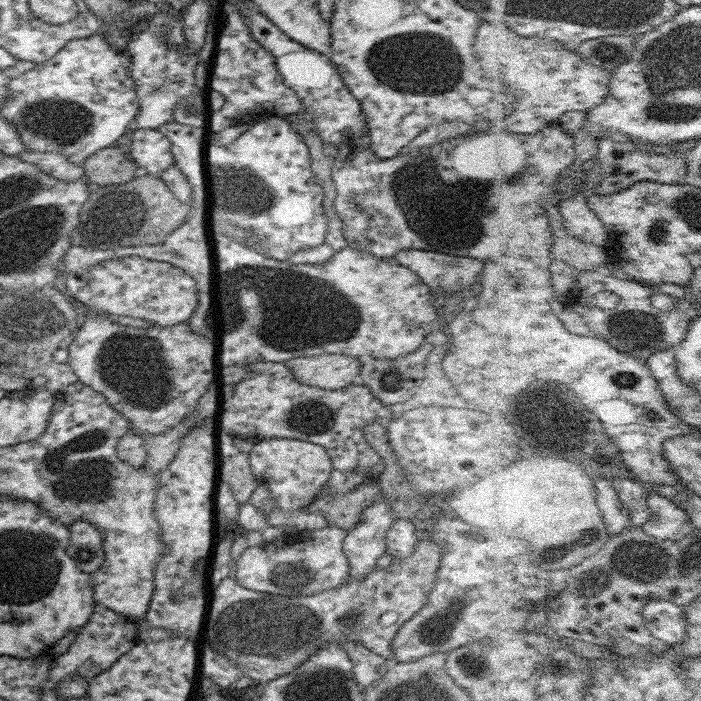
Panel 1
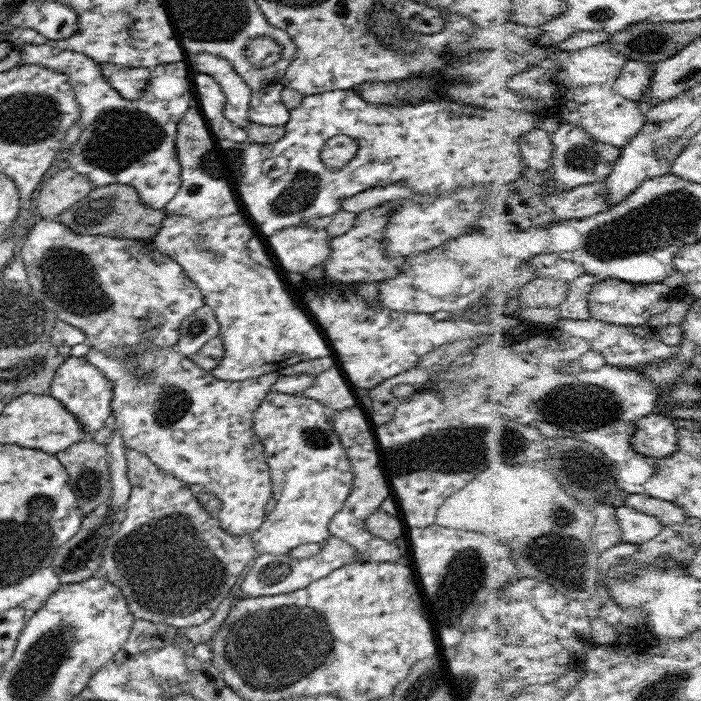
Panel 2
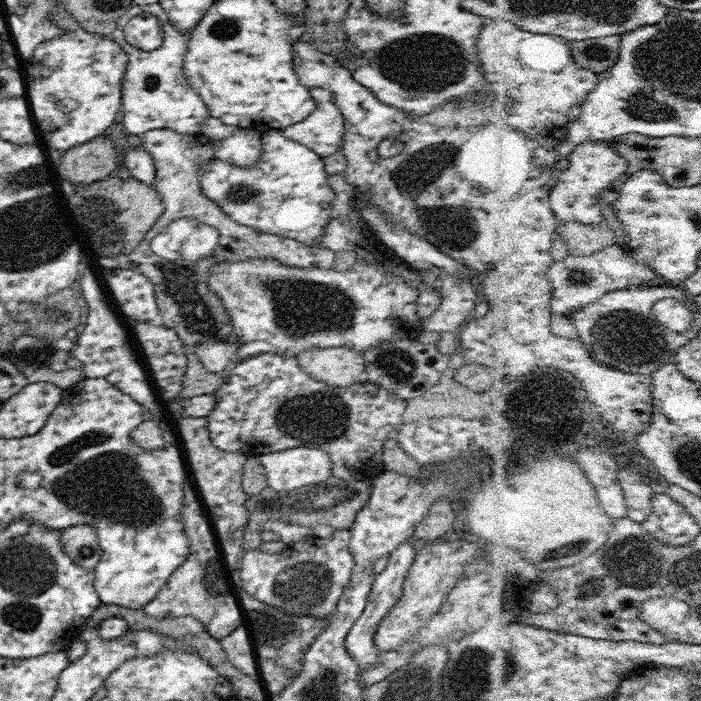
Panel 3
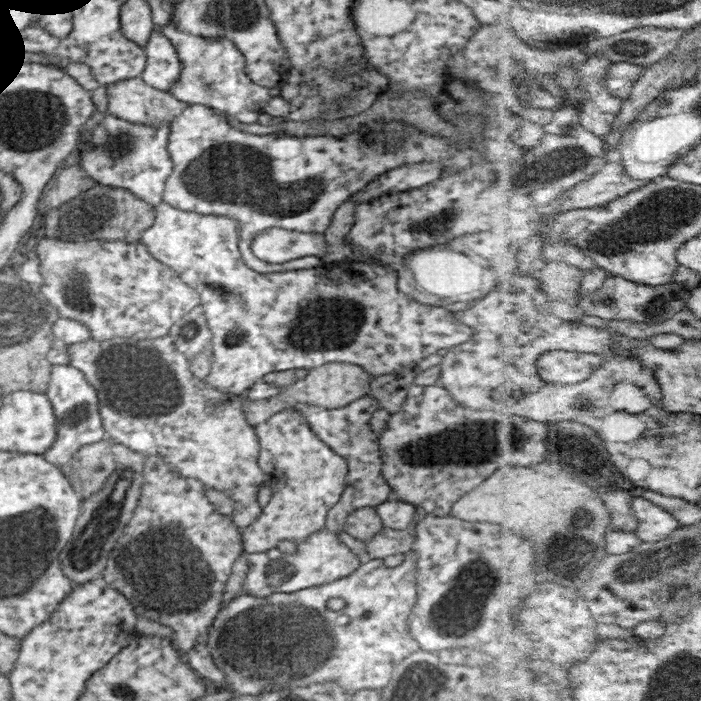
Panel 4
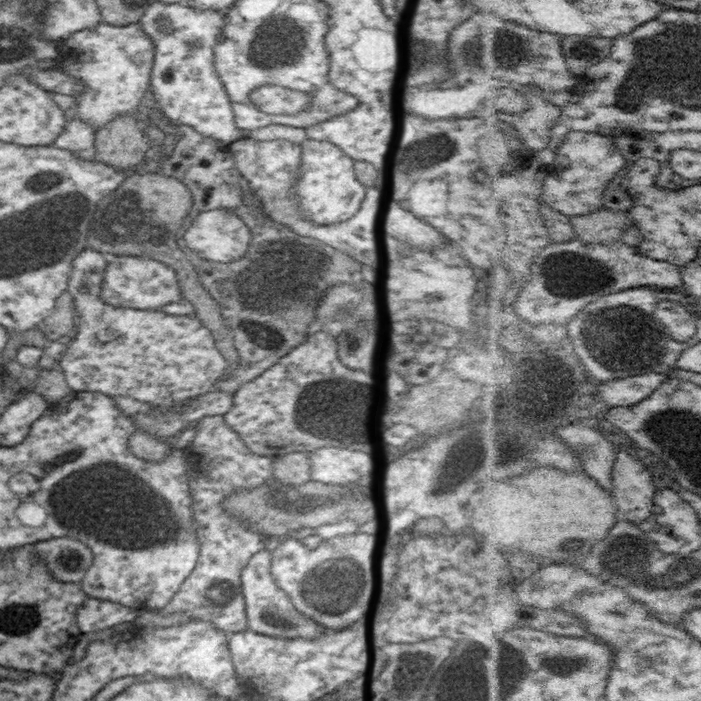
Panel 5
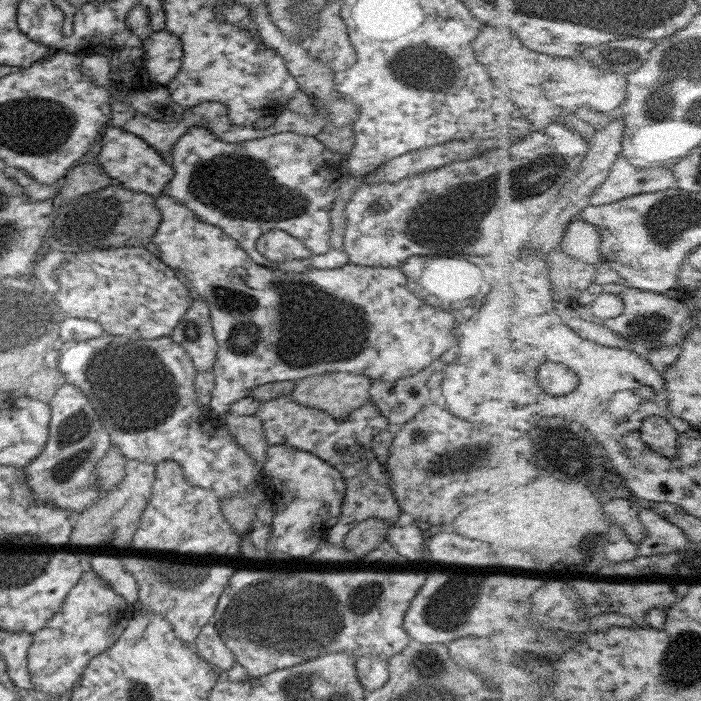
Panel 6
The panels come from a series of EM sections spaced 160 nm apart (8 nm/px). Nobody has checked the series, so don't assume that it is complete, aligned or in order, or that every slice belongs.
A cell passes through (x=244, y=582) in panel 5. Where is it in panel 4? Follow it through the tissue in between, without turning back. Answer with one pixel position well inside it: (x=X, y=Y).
(x=259, y=647)

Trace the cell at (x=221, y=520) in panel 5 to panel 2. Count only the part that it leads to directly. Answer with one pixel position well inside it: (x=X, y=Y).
(x=171, y=562)

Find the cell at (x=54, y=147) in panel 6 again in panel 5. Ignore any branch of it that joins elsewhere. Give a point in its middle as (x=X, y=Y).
(x=115, y=64)

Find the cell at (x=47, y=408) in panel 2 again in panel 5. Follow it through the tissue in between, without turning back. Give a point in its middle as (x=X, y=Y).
(x=10, y=429)

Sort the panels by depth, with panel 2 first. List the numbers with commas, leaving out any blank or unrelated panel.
2, 4, 6, 1, 3, 5

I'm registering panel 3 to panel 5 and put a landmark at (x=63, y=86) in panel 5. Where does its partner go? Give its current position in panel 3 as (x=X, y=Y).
(x=43, y=90)

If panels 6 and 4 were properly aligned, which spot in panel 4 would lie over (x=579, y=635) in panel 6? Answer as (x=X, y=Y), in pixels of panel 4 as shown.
(x=579, y=647)

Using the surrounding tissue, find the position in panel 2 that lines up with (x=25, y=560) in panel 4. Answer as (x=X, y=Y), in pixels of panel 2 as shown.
(x=30, y=558)

